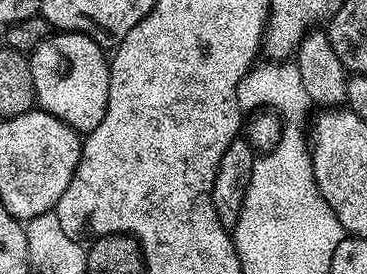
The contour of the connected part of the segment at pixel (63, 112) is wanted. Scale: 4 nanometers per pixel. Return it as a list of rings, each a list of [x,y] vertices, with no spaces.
[[[77,31],[50,34],[31,52],[29,64],[40,110],[59,117],[78,133],[94,131],[100,125],[109,100],[109,59],[95,40]]]

